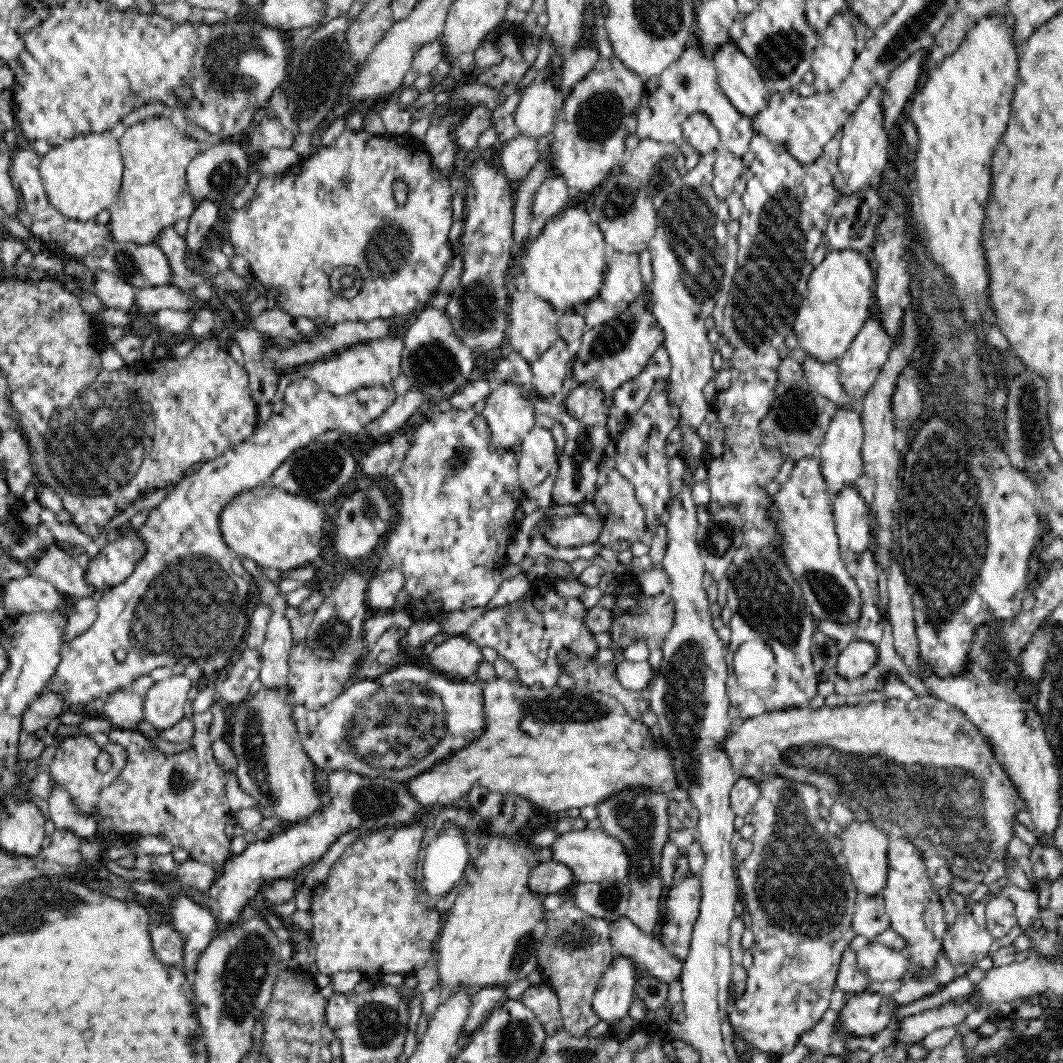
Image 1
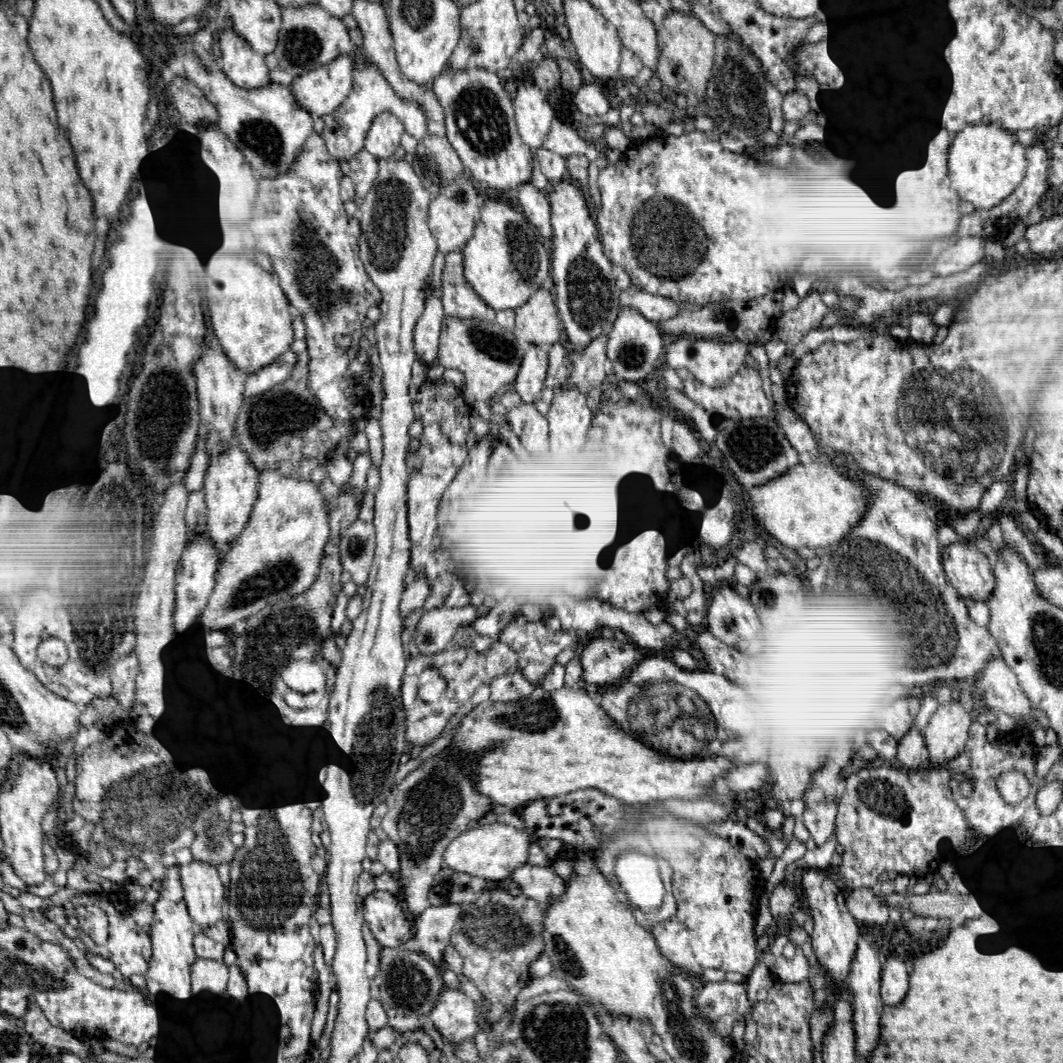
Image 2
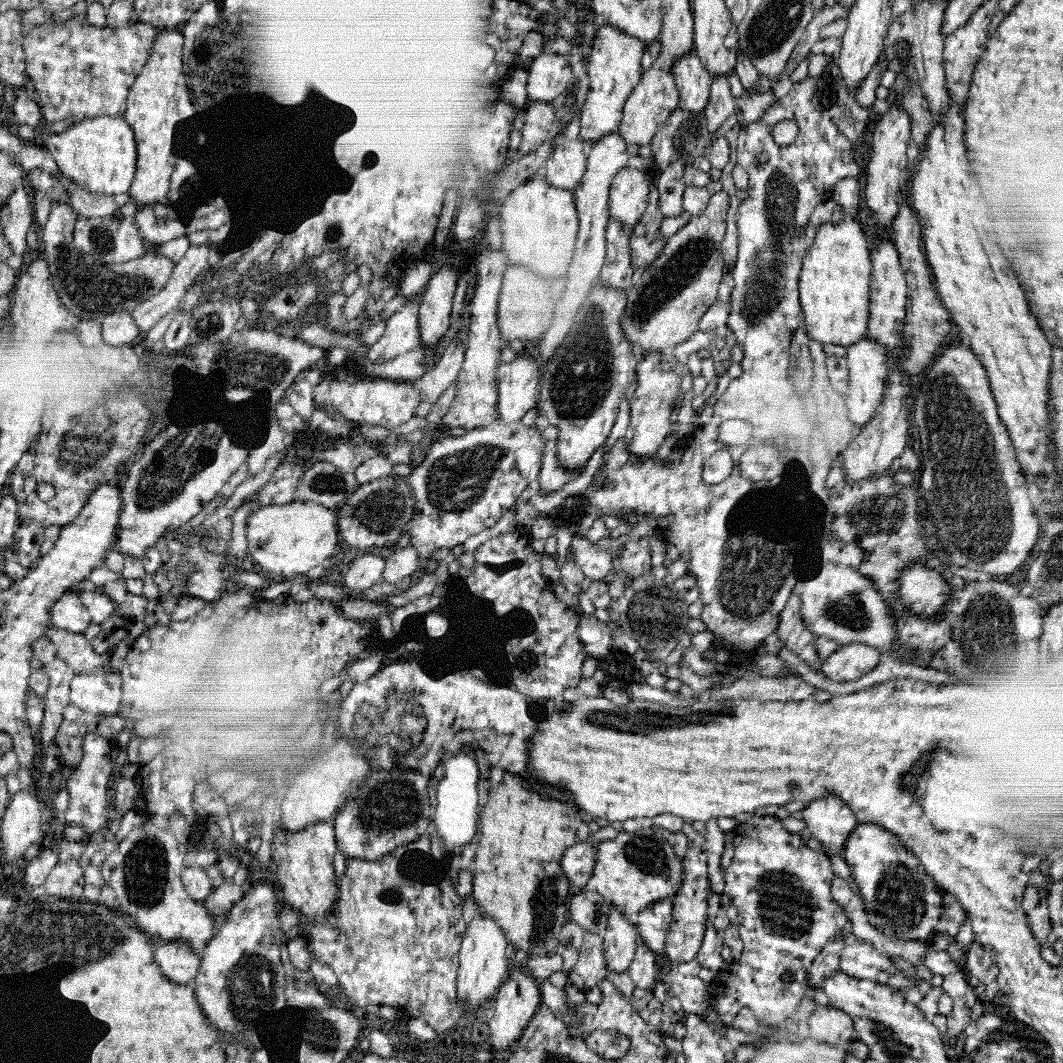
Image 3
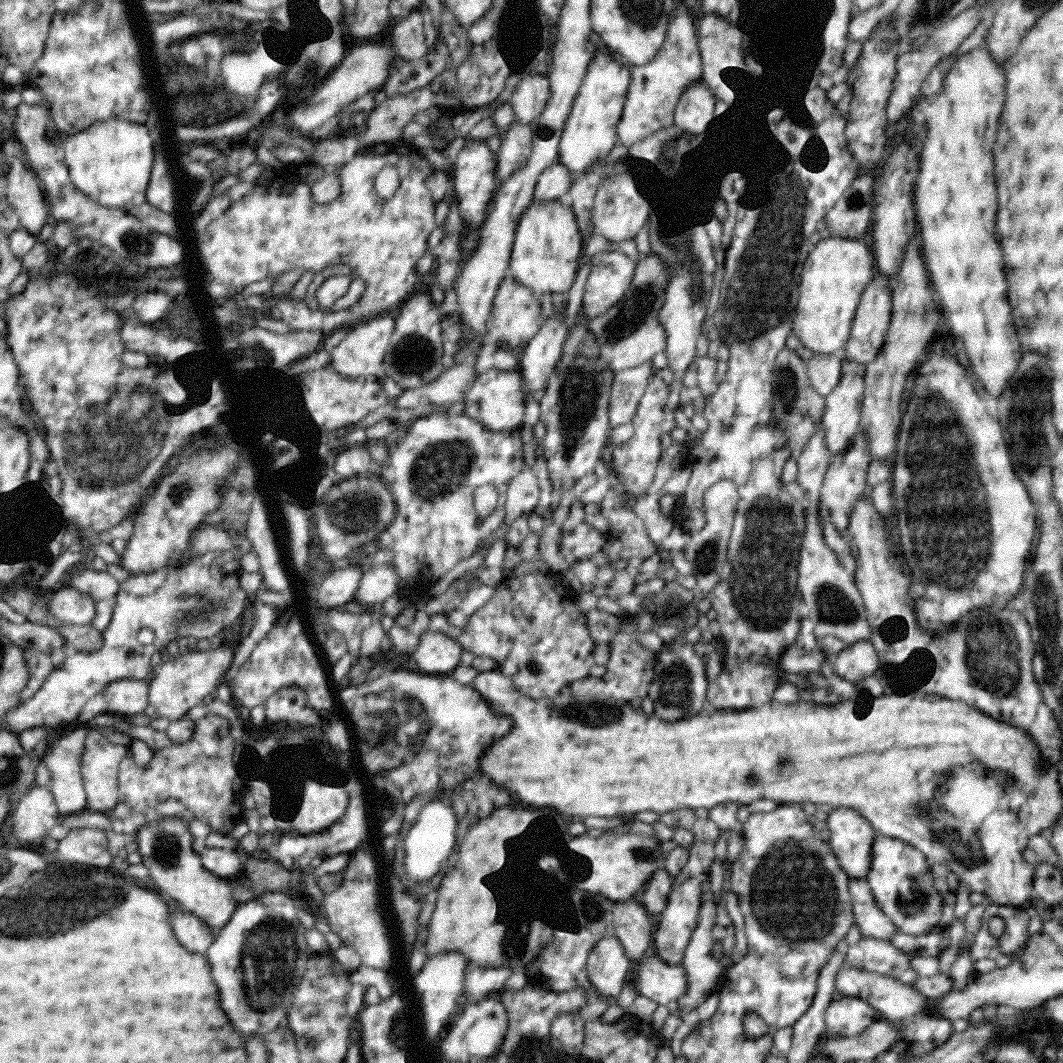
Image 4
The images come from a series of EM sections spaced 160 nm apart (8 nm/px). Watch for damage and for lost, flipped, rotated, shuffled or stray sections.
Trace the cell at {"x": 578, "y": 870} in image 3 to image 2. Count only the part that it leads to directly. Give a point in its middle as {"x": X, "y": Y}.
{"x": 538, "y": 883}

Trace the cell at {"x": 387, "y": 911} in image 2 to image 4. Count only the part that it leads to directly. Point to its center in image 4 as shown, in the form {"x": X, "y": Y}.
{"x": 675, "y": 929}

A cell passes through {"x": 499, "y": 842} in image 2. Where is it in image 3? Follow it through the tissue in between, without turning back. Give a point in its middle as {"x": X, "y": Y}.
{"x": 640, "y": 866}

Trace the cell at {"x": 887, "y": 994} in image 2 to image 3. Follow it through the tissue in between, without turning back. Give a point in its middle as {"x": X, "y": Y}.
{"x": 179, "y": 963}

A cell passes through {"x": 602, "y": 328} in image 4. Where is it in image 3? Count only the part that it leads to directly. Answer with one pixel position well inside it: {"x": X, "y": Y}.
{"x": 662, "y": 308}

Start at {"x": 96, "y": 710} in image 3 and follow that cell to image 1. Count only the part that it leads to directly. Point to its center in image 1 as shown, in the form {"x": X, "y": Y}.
{"x": 124, "y": 710}

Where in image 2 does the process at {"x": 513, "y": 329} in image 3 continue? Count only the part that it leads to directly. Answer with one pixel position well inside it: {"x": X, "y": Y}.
{"x": 538, "y": 323}

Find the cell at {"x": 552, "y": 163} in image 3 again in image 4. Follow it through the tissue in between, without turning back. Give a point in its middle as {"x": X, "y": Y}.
{"x": 554, "y": 185}

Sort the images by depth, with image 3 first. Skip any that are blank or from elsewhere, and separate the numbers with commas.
3, 4, 1, 2

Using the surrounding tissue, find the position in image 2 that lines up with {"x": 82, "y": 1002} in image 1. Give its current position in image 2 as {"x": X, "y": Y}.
{"x": 968, "y": 1035}

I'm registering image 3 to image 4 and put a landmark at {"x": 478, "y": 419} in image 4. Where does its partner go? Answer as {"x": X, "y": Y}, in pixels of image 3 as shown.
{"x": 486, "y": 433}

